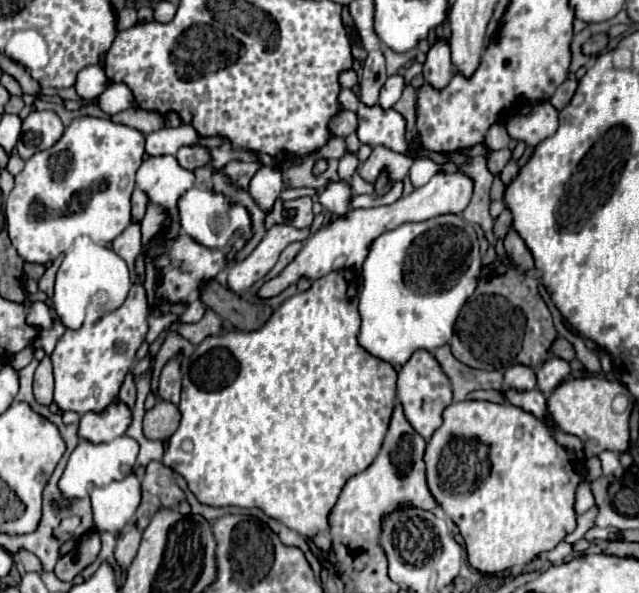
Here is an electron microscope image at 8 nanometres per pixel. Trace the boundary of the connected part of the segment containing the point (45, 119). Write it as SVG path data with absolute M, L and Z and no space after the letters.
M33 110L23 120L23 130L21 130L21 136L17 140L19 156L23 160L27 160L35 152L47 150L49 146L53 146L61 138L63 130L65 130L65 126L55 112L51 112L51 110L45 110L45 112Z

